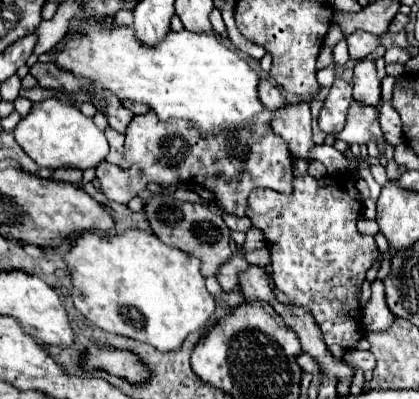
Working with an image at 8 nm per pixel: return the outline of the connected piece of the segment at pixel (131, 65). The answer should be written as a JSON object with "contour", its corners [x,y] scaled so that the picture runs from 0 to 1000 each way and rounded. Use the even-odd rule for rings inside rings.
{"contour":[[[200,53],[200,78],[191,98],[172,98],[158,118],[134,138],[134,163],[162,173],[181,193],[200,193],[215,203],[234,203],[248,223],[267,228],[286,253],[310,248],[325,258],[348,258],[382,303],[401,303],[406,293],[434,293],[463,308],[487,343],[516,328],[539,328],[544,318],[592,313],[601,298],[625,283],[635,268],[616,243],[616,183],[563,133],[554,133],[516,88],[492,83],[449,83],[434,73],[430,83],[406,78],[406,88],[377,118],[344,118],[315,93],[315,68],[277,68],[258,53]]]}

